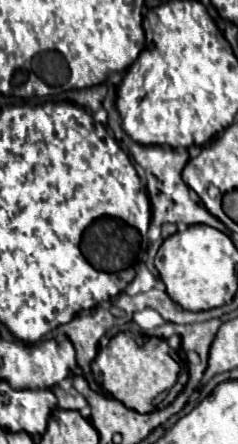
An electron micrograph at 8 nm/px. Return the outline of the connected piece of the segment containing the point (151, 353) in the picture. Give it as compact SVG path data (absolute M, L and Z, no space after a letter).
M126 331L114 335L110 339L110 345L100 349L98 357L92 363L92 373L96 383L128 409L134 409L138 413L152 413L156 409L156 397L168 393L176 385L182 373L182 365L172 357L172 349L166 339L134 335Z

